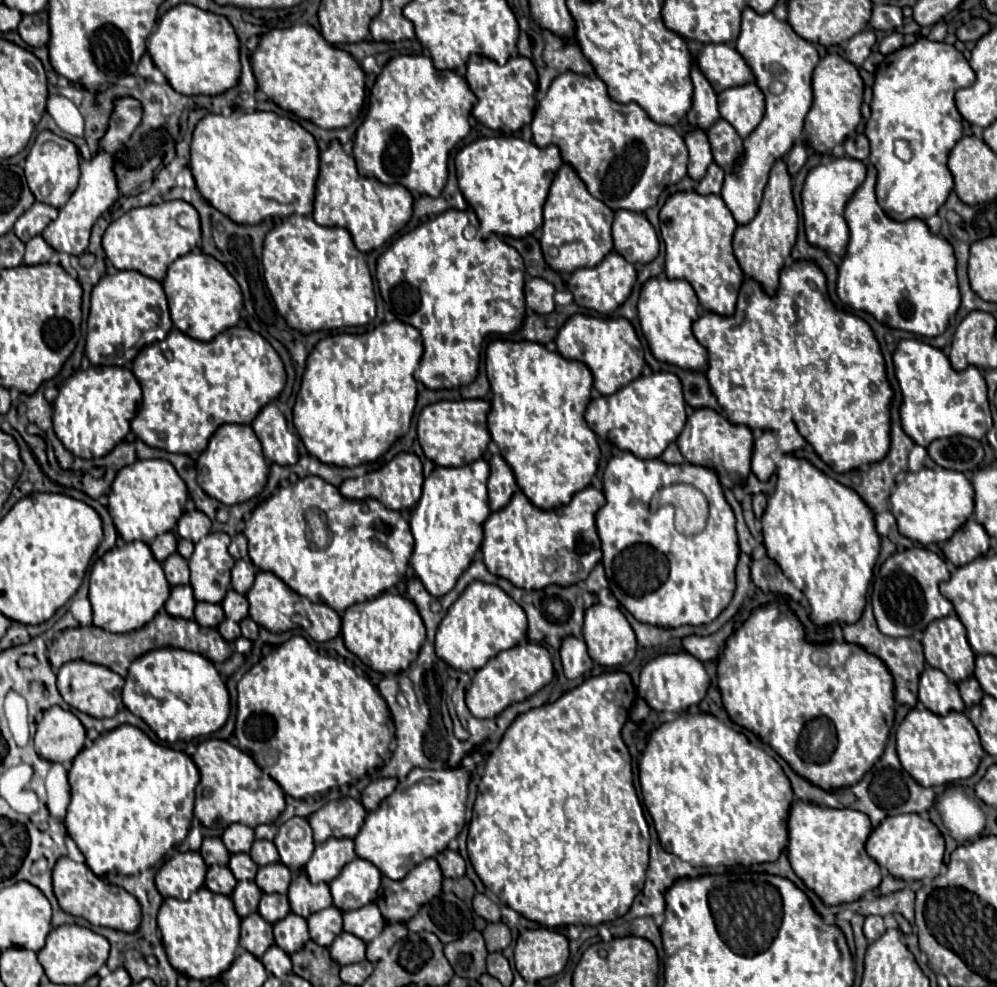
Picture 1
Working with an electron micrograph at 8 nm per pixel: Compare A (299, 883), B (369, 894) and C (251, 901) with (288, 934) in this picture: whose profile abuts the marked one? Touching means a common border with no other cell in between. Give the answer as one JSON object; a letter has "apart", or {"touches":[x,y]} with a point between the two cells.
{"A":{"touches":[298,915]},"B":"apart","C":"apart"}

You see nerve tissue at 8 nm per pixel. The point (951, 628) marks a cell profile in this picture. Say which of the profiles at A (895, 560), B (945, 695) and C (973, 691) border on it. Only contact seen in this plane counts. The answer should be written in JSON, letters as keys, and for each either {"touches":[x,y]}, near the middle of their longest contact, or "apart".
{"A":{"touches":[933,620]},"B":{"touches":[943,672]},"C":{"touches":[964,679]}}

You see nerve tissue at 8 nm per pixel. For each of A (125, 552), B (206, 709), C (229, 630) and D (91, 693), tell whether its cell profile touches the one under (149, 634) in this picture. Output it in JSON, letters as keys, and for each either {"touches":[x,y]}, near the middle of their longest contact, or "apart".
{"A":{"touches":[126,631]},"B":{"touches":[173,647]},"C":{"touches":[223,636]},"D":{"touches":[93,663]}}

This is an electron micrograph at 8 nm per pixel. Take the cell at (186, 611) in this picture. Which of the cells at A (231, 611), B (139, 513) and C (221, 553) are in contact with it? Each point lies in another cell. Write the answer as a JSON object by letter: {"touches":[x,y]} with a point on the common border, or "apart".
{"A":"apart","B":"apart","C":{"touches":[192,592]}}

